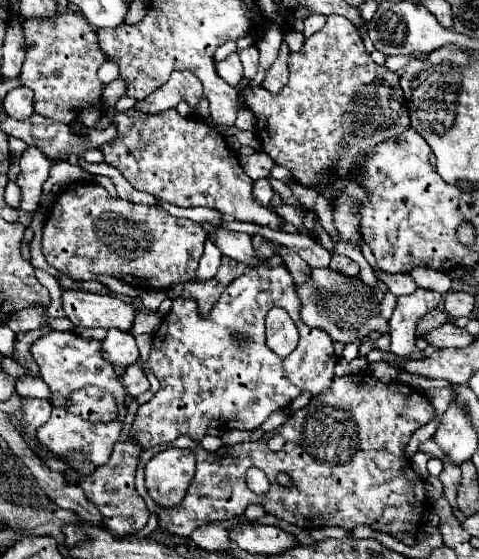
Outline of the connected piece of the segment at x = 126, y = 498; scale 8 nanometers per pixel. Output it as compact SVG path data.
M129 439L121 443L117 441L109 463L95 469L91 475L83 475L83 479L79 481L79 487L85 491L85 495L99 507L105 527L117 535L131 535L143 529L149 519L147 505L141 499L141 495L135 491L135 467L141 455L139 449L141 447L137 447L137 443L131 443Z

